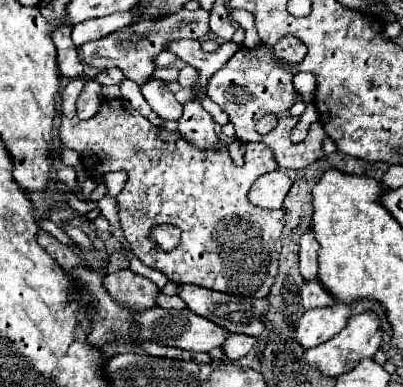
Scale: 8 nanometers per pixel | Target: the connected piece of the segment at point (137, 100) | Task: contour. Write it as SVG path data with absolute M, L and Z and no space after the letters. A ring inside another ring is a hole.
M126 79L124 83L120 83L120 91L122 91L122 97L128 99L130 105L132 105L140 115L144 115L150 123L162 127L162 119L160 119L158 115L154 115L154 111L150 109L150 105L146 103L146 99L142 97L142 93L140 93L140 85L138 85L138 83Z

